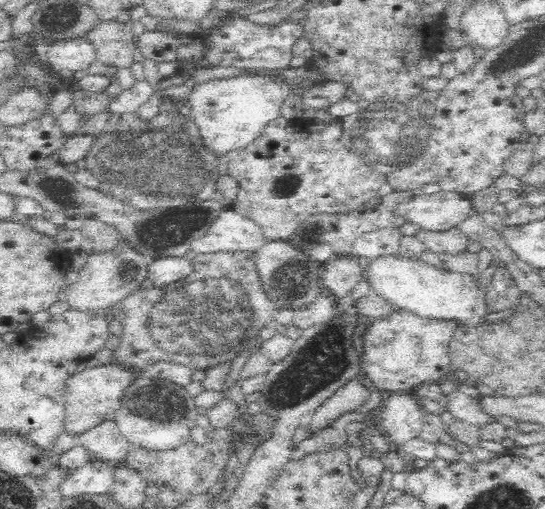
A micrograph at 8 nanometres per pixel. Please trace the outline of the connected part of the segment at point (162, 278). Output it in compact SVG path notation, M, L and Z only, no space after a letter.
M185 256L159 259L149 265L148 280L154 288L166 289L176 282L181 282L193 273L191 261Z

